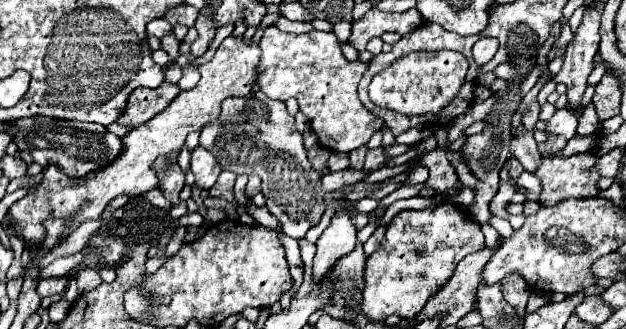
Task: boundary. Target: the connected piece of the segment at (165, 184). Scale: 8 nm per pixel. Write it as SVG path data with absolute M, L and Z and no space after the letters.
M164 157L156 161L156 169L160 173L160 189L166 193L166 199L176 205L180 203L180 191L184 187L184 173L180 167L174 163L172 169L164 169Z

